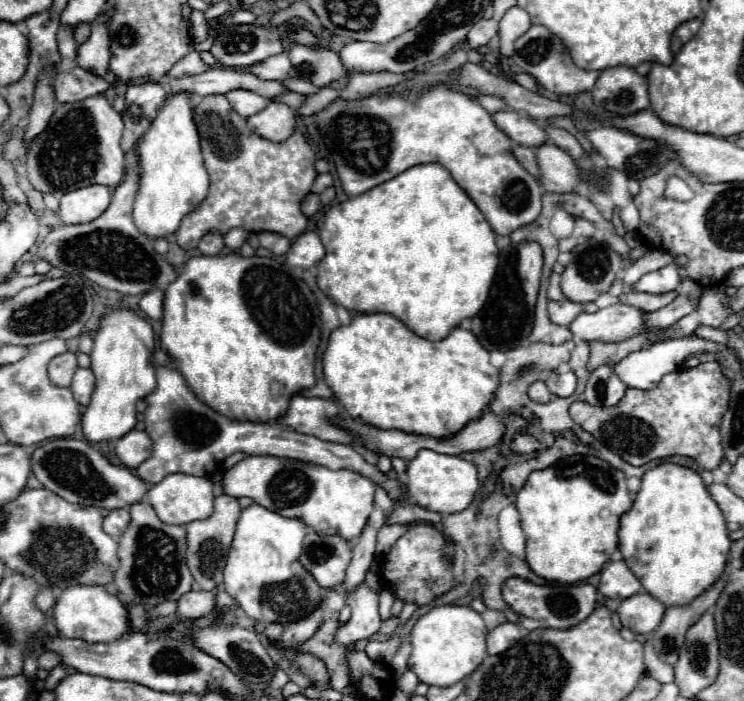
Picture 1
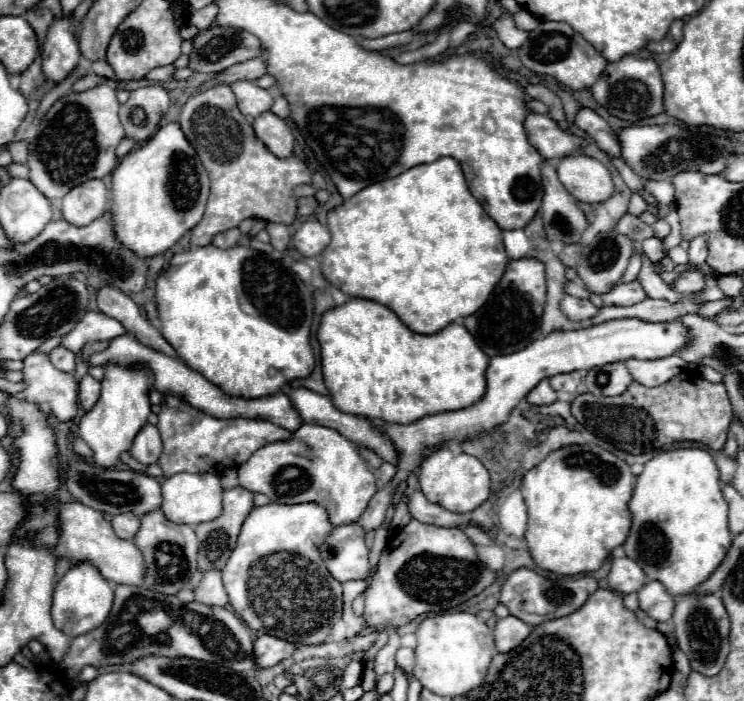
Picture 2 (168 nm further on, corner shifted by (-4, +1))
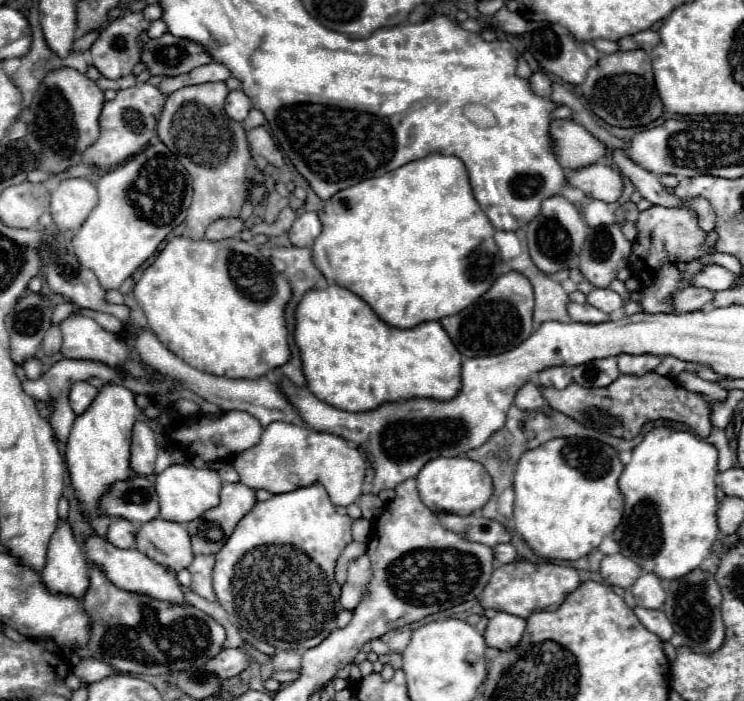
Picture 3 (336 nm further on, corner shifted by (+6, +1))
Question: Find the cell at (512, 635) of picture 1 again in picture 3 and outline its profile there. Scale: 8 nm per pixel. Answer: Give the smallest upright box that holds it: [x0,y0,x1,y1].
[484,613,526,651]

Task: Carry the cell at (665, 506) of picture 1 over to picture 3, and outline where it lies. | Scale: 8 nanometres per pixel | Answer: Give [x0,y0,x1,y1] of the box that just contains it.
[614,427,718,581]

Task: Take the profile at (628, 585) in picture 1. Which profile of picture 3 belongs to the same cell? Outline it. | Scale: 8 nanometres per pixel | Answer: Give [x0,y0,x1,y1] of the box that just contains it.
[600,553,642,589]

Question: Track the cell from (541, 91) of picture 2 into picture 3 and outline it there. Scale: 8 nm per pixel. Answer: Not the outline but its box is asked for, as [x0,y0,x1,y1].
[530,71,552,99]

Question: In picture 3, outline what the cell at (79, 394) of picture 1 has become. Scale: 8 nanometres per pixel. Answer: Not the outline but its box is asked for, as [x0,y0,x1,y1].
[70,383,98,415]

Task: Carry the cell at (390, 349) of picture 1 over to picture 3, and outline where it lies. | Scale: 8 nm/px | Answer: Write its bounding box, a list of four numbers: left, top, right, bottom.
[296,285,462,411]

